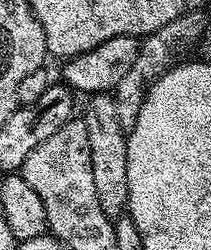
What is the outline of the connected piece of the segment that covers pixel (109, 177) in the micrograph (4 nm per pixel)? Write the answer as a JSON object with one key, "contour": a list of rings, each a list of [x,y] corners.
{"contour":[[[112,93],[90,94],[85,106],[83,120],[87,124],[87,136],[91,139],[91,172],[95,179],[95,196],[99,200],[99,208],[109,218],[114,220],[124,215],[129,208],[129,193],[127,192],[127,134],[120,127],[118,113],[116,112],[116,100]]]}

